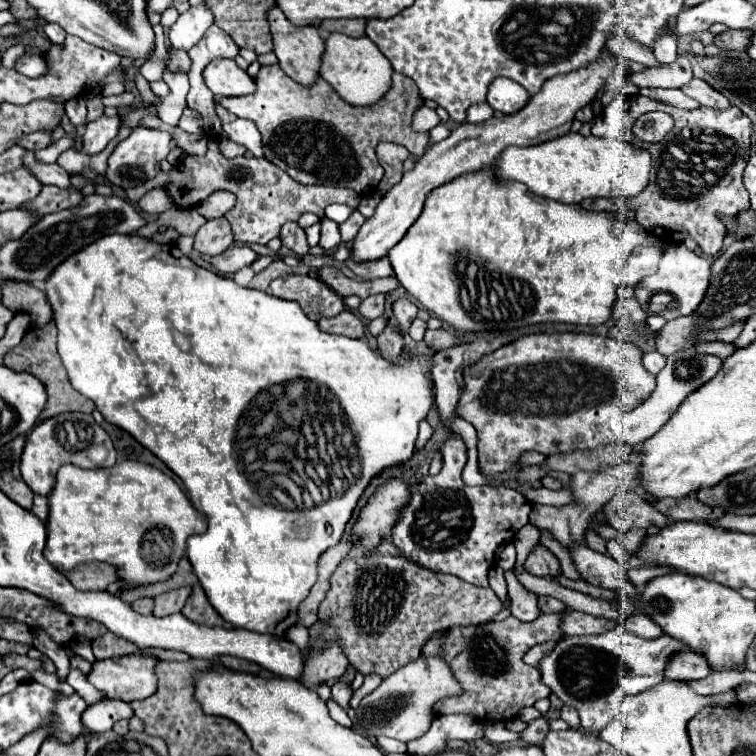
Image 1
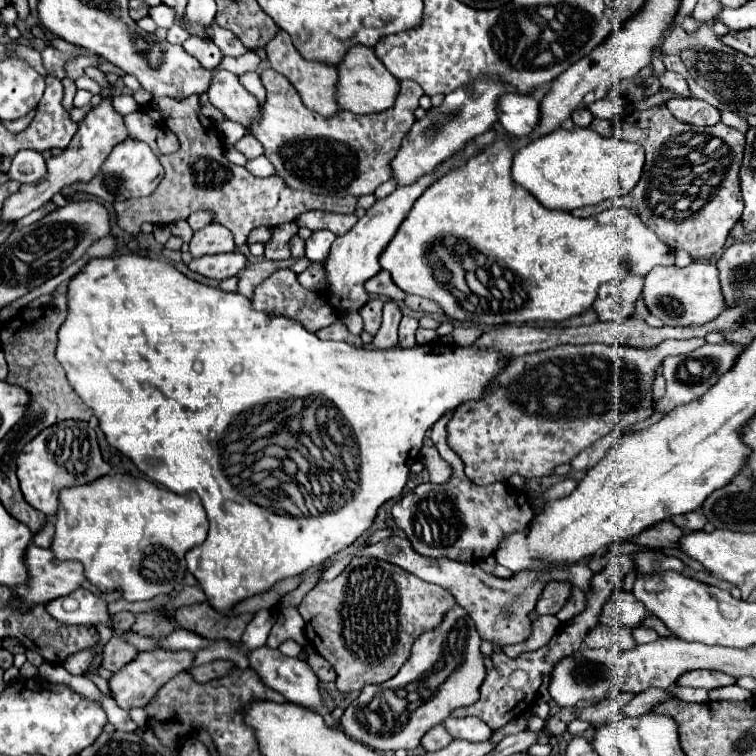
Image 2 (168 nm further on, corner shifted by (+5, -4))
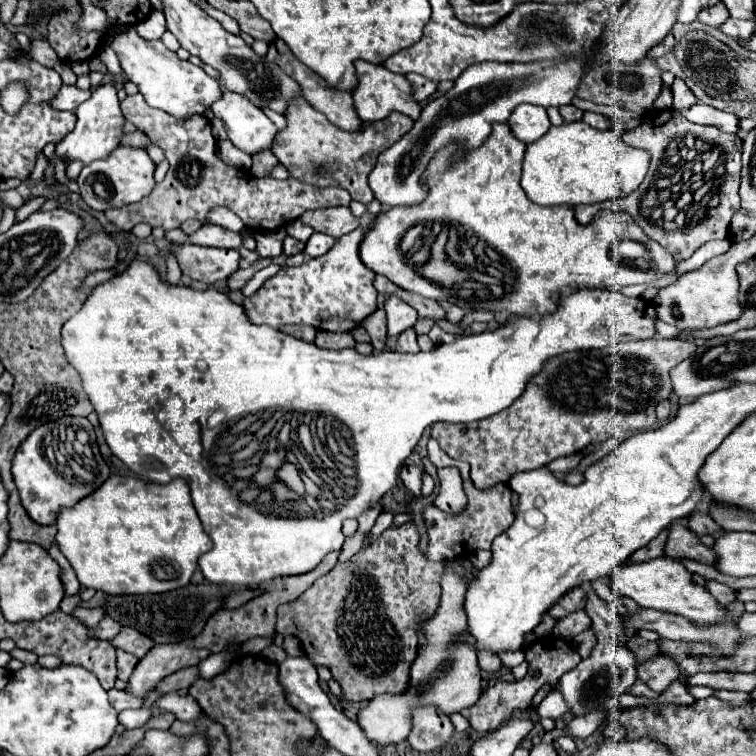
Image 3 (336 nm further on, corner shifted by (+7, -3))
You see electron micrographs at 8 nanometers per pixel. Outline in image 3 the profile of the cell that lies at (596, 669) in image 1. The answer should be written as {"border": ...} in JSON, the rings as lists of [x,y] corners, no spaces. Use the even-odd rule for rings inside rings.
{"border":[[[659,654],[653,660],[647,660],[645,664],[641,664],[637,668],[637,676],[651,690],[661,694],[671,682],[675,682],[681,676],[681,670],[679,670],[679,664],[671,656]]]}

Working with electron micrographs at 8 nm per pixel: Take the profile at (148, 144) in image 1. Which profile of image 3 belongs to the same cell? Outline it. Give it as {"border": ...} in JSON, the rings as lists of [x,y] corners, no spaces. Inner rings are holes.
{"border":[[[117,146],[109,158],[87,164],[77,178],[77,184],[81,188],[81,198],[87,202],[87,206],[97,212],[105,212],[109,208],[135,204],[145,196],[149,196],[155,188],[153,172],[155,172],[155,164],[151,162],[151,158],[143,148]]]}

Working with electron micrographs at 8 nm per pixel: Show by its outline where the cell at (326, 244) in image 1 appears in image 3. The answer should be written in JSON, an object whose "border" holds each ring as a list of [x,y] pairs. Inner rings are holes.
{"border":[[[313,234],[309,240],[307,240],[307,246],[305,246],[305,254],[309,254],[311,258],[317,258],[317,256],[323,256],[325,252],[329,252],[333,248],[337,240],[327,236],[327,234]]]}

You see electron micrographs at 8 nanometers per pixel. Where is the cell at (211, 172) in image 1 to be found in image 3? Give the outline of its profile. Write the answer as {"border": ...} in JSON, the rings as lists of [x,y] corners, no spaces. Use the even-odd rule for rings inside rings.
{"border":[[[141,94],[127,96],[121,102],[121,110],[127,122],[133,122],[139,132],[143,132],[153,146],[159,146],[165,152],[169,162],[169,172],[161,184],[141,202],[105,210],[109,222],[117,228],[129,232],[133,226],[145,222],[153,228],[161,226],[165,230],[179,228],[181,222],[195,218],[205,224],[205,216],[213,206],[227,206],[233,210],[247,228],[251,230],[277,230],[293,220],[297,220],[307,210],[331,208],[331,206],[349,206],[351,196],[343,188],[317,188],[295,178],[275,180],[265,178],[257,180],[245,174],[239,168],[227,166],[215,154],[217,140],[211,134],[211,124],[203,116],[193,116],[189,120],[175,120],[167,112],[147,106]]]}

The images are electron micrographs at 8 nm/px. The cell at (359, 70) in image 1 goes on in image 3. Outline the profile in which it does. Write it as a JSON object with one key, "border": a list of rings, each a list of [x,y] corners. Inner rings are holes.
{"border":[[[357,60],[355,62],[355,68],[357,68],[357,78],[359,78],[359,86],[353,90],[353,100],[355,100],[355,108],[357,108],[357,114],[361,116],[363,122],[377,122],[377,120],[383,120],[387,118],[393,110],[405,114],[405,116],[411,116],[411,120],[417,120],[417,116],[421,114],[421,106],[419,102],[413,98],[413,88],[409,84],[407,78],[399,76],[399,74],[393,74],[389,72],[387,68],[383,66],[375,66],[371,62],[365,62],[365,60]]]}

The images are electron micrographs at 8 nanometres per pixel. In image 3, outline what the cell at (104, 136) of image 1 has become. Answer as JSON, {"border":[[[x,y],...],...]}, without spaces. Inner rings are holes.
{"border":[[[101,84],[97,90],[93,90],[91,98],[75,110],[77,114],[77,126],[75,130],[63,138],[63,142],[57,146],[57,156],[65,162],[71,160],[81,160],[83,164],[91,164],[93,160],[103,160],[109,156],[119,146],[119,140],[123,136],[123,112],[119,108],[119,98],[117,90],[113,84]]]}

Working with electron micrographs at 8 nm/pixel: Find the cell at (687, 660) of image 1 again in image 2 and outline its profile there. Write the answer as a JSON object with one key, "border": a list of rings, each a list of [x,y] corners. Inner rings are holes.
{"border":[[[691,671],[691,673],[683,673],[683,677],[679,677],[677,685],[683,687],[703,687],[707,691],[715,689],[715,687],[723,687],[723,685],[733,685],[735,677],[725,675],[721,671]]]}

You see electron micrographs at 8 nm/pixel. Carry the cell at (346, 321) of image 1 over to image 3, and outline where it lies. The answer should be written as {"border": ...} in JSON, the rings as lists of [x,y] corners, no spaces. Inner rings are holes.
{"border":[[[317,332],[317,340],[315,344],[319,348],[327,348],[327,350],[341,350],[341,348],[353,348],[355,340],[353,336],[347,334],[333,334],[333,332]]]}

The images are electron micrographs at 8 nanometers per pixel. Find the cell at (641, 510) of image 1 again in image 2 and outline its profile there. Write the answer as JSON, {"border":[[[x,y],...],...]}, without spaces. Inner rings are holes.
{"border":[[[661,521],[659,525],[651,525],[651,529],[645,529],[637,537],[633,537],[631,541],[637,545],[651,547],[651,549],[677,547],[677,541],[681,535],[683,535],[683,531],[677,525],[673,525],[671,521]]]}

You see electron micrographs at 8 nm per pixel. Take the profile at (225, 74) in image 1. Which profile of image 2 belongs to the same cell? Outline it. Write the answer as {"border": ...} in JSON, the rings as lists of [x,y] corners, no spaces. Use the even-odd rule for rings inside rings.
{"border":[[[217,69],[209,85],[209,101],[229,119],[241,123],[245,129],[259,115],[257,99],[239,83],[239,77],[231,71]]]}

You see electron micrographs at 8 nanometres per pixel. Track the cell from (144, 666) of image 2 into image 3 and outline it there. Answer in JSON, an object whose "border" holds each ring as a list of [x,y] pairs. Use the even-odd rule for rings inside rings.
{"border":[[[161,644],[153,646],[143,660],[139,660],[137,668],[133,670],[133,676],[129,680],[127,692],[135,696],[147,694],[159,680],[163,680],[167,674],[173,674],[179,668],[197,666],[203,658],[207,658],[209,650],[197,650],[181,644]]]}

